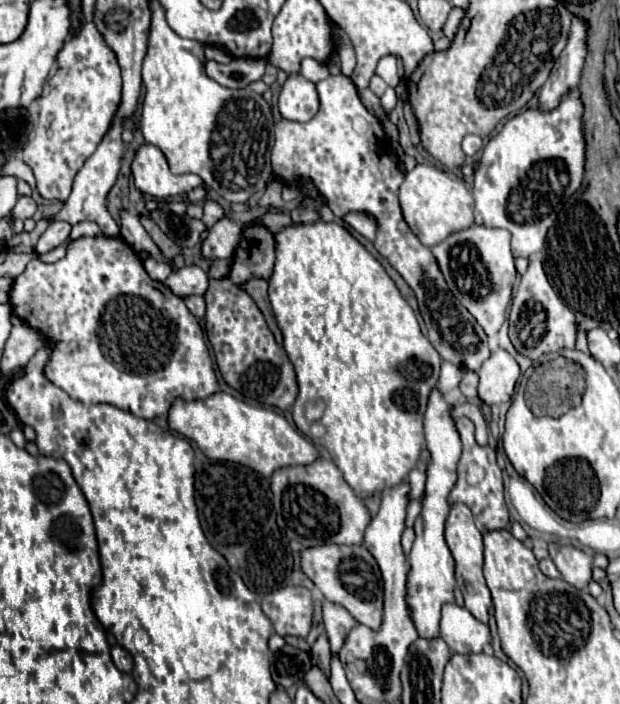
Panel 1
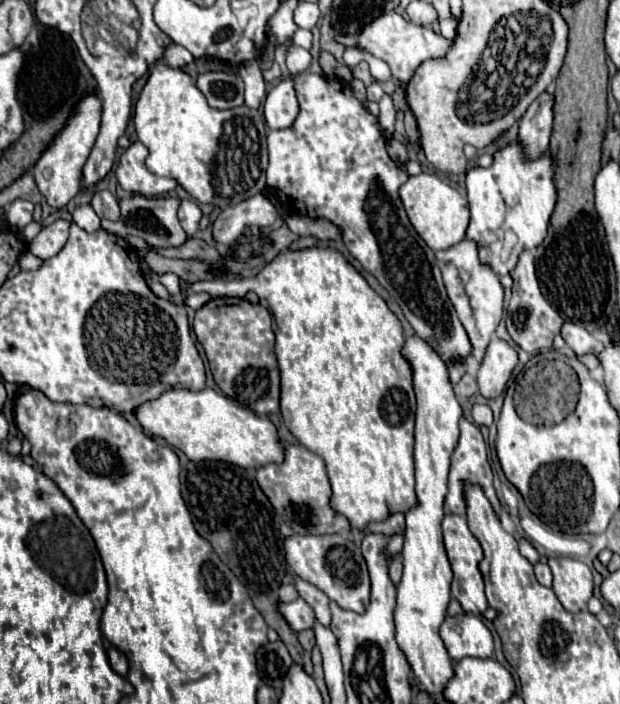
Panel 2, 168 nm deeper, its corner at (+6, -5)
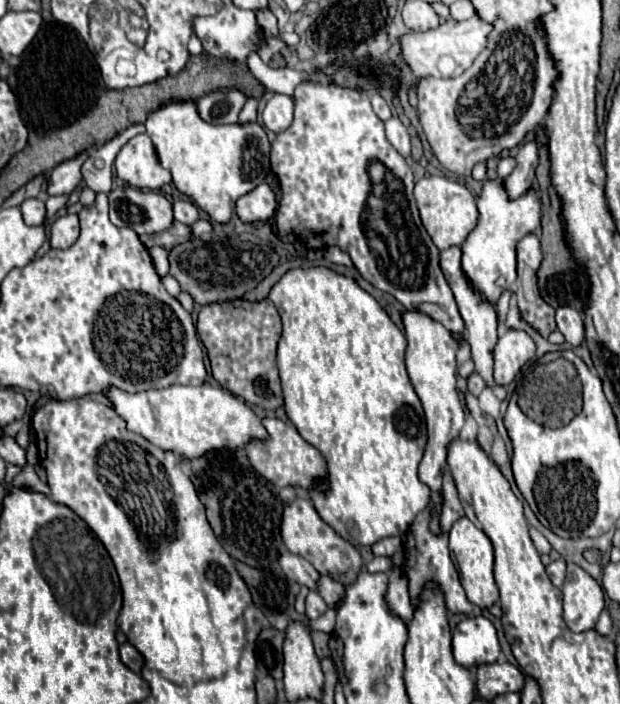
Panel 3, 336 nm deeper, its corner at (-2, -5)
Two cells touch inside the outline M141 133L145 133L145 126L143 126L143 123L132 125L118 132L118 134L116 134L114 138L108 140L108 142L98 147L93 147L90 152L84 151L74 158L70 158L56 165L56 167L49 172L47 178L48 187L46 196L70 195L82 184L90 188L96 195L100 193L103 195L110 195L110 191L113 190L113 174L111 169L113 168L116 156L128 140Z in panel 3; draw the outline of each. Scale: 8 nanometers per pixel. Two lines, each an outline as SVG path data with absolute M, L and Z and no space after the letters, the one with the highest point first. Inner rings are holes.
M143 123L132 125L118 132L108 142L93 147L82 166L83 186L90 188L96 195L110 195L113 190L113 168L118 152L134 136L145 133Z
M84 151L74 158L65 160L56 165L47 178L46 196L70 195L76 188L83 184L82 166L89 157L89 152Z

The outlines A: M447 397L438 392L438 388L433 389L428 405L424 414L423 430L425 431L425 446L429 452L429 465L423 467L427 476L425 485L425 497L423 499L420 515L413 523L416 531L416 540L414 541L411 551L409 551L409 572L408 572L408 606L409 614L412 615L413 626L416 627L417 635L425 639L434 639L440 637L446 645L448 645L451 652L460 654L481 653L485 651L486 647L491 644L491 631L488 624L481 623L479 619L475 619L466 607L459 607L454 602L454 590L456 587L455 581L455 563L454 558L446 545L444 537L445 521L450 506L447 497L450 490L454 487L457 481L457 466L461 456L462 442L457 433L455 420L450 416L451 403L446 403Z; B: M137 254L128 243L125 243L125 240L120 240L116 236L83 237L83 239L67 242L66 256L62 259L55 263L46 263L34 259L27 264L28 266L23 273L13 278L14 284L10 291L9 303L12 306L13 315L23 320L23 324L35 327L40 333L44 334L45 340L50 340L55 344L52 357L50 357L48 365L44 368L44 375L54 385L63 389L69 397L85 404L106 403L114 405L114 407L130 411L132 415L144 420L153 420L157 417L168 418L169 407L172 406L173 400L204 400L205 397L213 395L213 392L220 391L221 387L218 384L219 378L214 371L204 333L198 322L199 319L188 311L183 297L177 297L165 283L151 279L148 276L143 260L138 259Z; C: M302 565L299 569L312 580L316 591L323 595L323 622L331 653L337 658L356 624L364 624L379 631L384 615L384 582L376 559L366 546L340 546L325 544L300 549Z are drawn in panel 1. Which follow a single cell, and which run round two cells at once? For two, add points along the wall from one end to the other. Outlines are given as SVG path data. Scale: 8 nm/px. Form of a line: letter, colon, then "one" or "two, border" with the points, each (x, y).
A: two, border (453, 602), (447, 602), (440, 609), (439, 636)
B: one
C: two, border (323, 600), (327, 599), (330, 602), (339, 604), (357, 623)

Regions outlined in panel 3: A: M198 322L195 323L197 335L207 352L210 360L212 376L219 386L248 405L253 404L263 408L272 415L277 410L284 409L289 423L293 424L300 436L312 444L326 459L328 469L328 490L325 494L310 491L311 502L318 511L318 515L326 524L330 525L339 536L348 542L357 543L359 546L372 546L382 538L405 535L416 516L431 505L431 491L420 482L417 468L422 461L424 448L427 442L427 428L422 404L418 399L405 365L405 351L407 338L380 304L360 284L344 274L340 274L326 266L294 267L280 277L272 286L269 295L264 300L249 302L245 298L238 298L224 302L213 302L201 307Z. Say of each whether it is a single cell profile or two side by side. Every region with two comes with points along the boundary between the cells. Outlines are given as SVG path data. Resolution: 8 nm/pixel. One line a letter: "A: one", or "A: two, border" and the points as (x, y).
A: two, border (266, 297), (277, 310), (282, 324), (276, 346), (282, 408)

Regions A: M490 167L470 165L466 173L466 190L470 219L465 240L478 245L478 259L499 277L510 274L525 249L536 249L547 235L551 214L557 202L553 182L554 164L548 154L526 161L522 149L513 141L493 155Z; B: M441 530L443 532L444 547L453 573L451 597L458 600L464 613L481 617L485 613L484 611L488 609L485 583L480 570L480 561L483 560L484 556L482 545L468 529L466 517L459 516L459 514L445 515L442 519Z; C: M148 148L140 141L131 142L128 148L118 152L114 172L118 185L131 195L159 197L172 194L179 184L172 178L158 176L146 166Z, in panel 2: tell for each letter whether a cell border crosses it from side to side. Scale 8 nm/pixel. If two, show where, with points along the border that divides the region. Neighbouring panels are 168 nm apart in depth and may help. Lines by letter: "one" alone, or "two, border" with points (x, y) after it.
A: one
B: one
C: one

